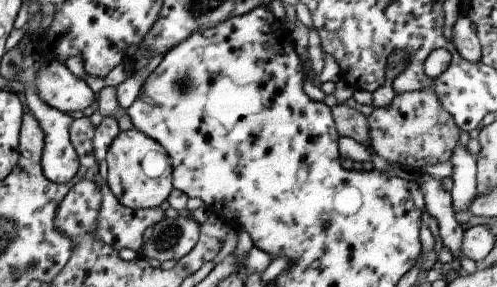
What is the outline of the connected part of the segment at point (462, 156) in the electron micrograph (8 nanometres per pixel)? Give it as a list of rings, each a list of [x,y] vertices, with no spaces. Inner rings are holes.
[[[460,142],[451,154],[453,188],[450,191],[453,199],[455,220],[462,226],[470,221],[473,214],[469,206],[478,195],[476,180],[476,162],[473,147],[465,147]]]

